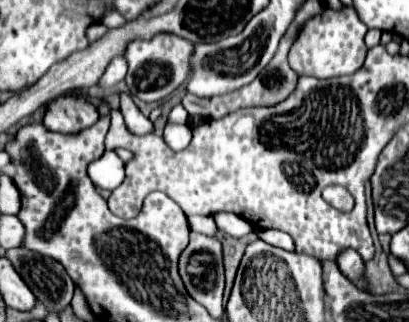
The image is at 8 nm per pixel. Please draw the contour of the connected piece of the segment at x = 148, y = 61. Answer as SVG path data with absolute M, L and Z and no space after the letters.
M167 32L155 34L151 40L133 40L125 50L125 58L129 62L129 72L125 82L129 86L129 92L141 98L143 102L159 102L167 98L189 78L191 74L189 60L193 50L195 50L195 44Z

